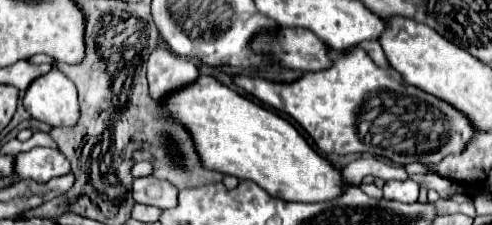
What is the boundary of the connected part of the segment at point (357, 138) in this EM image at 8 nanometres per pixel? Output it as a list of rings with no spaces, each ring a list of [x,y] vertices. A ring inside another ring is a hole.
[[[353,47],[353,49],[341,51],[341,53],[337,53],[337,51],[333,51],[333,49],[327,49],[327,53],[329,53],[329,59],[333,61],[329,69],[309,71],[309,73],[301,75],[299,79],[291,81],[291,83],[271,81],[271,79],[265,79],[265,77],[243,77],[243,75],[235,75],[235,77],[231,77],[231,79],[233,79],[233,83],[235,83],[237,87],[241,87],[243,91],[247,91],[249,95],[253,95],[255,99],[259,99],[261,103],[265,103],[265,105],[269,105],[269,107],[273,107],[273,109],[277,109],[277,111],[283,111],[283,113],[291,115],[291,117],[313,137],[313,141],[317,143],[317,147],[319,147],[321,151],[329,153],[329,155],[371,153],[371,155],[387,157],[387,159],[391,159],[393,163],[399,163],[399,165],[405,165],[405,163],[411,163],[411,161],[419,161],[419,163],[439,163],[445,155],[449,155],[449,153],[459,153],[459,151],[463,149],[463,145],[473,137],[475,129],[473,129],[473,125],[465,119],[465,115],[461,115],[461,113],[459,113],[457,109],[453,109],[451,105],[439,101],[437,97],[433,97],[433,95],[429,95],[429,93],[425,93],[425,91],[421,91],[421,89],[417,89],[417,87],[413,87],[413,85],[407,85],[405,81],[401,81],[401,75],[399,75],[395,69],[389,69],[389,67],[387,67],[387,69],[381,69],[381,67],[377,67],[377,65],[371,61],[371,57],[369,57],[361,47]]]

